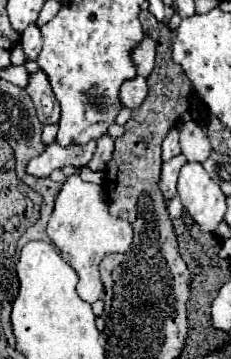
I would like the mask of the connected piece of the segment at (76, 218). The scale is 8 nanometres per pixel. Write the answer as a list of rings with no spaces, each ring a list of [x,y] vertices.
[[[78,175],[68,177],[56,199],[52,217],[48,221],[48,237],[68,259],[72,269],[78,273],[78,279],[80,279],[78,295],[88,303],[94,303],[96,299],[100,299],[104,291],[104,285],[98,273],[98,265],[102,257],[106,253],[124,253],[126,249],[130,249],[132,235],[134,235],[128,221],[110,217],[108,205],[100,199],[100,191],[102,191],[100,185],[86,183]]]

